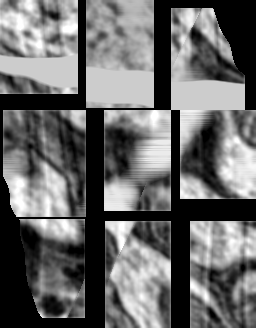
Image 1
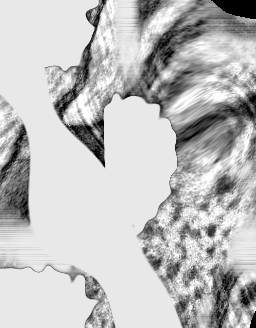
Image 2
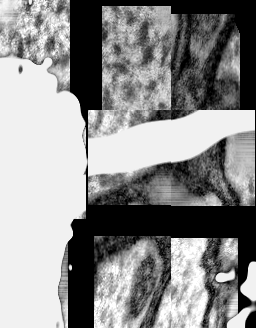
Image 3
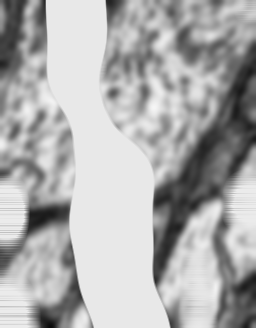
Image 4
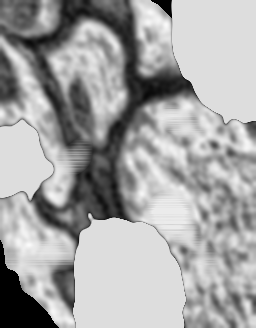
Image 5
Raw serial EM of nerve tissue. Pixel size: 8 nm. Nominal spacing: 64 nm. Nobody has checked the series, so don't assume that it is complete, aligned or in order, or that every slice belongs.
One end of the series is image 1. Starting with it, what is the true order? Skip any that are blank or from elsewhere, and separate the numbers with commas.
1, 3, 5, 2, 4

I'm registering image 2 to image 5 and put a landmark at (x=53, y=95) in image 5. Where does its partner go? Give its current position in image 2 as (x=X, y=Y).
(x=151, y=67)

